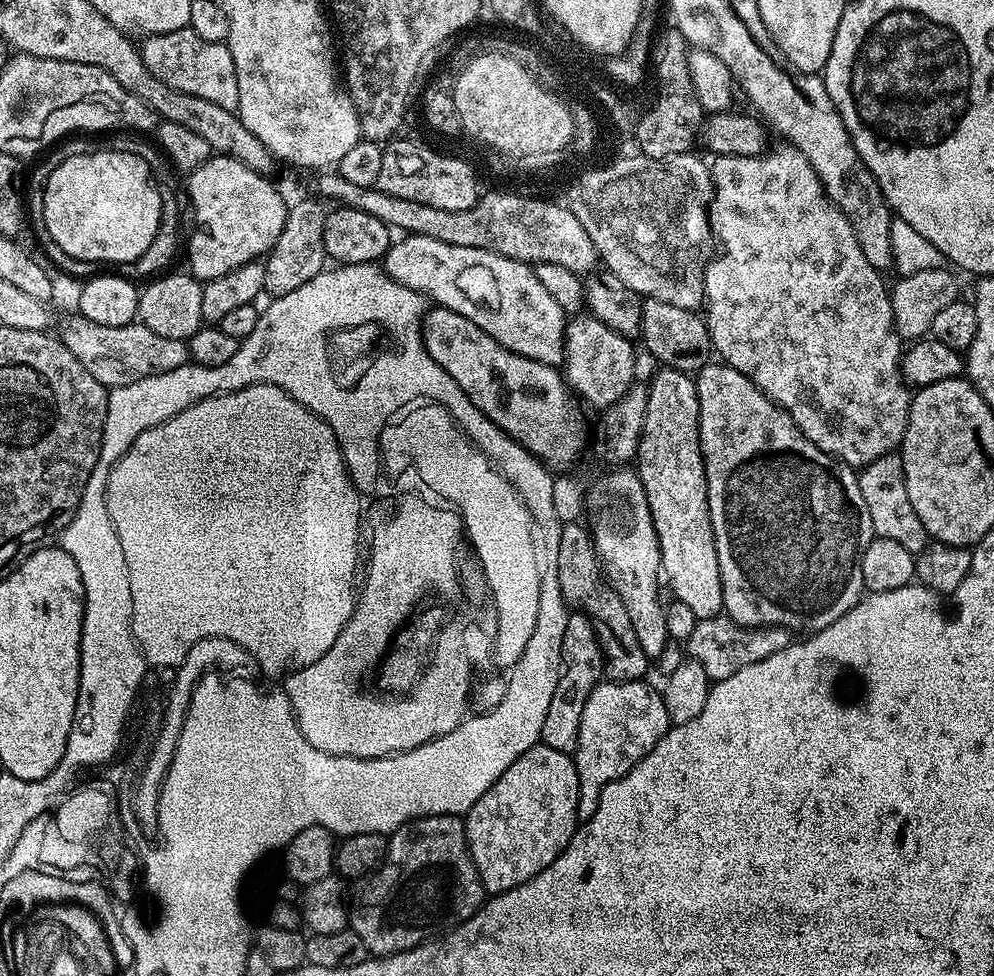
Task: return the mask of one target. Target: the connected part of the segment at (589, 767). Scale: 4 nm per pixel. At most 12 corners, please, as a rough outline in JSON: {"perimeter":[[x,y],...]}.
{"perimeter":[[643,679],[601,682],[582,706],[577,821],[668,733]]}

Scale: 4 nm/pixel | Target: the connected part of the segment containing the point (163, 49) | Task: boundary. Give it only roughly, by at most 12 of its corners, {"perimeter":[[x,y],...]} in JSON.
{"perimeter":[[191,28],[147,37],[142,62],[166,86],[236,112],[227,43]]}

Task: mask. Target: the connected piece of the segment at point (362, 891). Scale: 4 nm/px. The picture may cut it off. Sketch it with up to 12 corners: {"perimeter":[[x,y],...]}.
{"perimeter":[[460,816],[387,837],[351,889],[373,957],[466,922],[486,893]]}

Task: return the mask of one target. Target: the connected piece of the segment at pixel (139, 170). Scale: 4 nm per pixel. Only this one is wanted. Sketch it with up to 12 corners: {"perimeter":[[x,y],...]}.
{"perimeter":[[78,150],[44,184],[70,258],[130,266],[164,196],[132,152]]}

